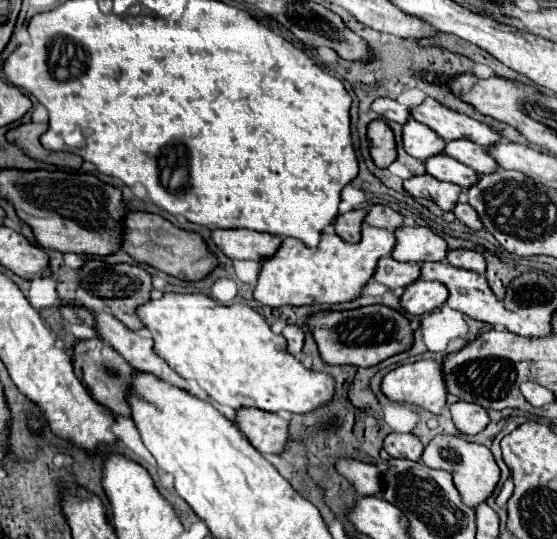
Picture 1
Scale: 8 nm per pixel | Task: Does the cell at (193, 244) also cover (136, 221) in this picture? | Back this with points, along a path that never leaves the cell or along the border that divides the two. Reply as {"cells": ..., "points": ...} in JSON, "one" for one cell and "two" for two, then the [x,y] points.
{"cells":"one","points":[[165,238]]}

